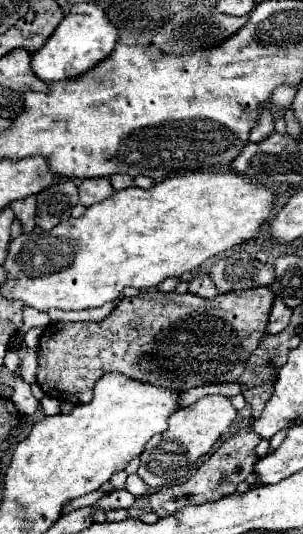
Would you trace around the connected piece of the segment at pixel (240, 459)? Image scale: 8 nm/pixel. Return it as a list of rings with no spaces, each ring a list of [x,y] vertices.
[[[250,424],[244,426],[238,434],[234,434],[232,438],[228,438],[200,468],[198,472],[182,486],[168,486],[162,488],[154,494],[148,496],[152,510],[158,516],[170,516],[172,512],[178,512],[180,508],[188,506],[188,504],[204,504],[204,502],[216,502],[224,496],[230,496],[236,492],[238,484],[244,482],[250,474],[252,474],[252,466],[258,460],[258,456],[254,454],[254,448],[258,446],[260,436],[252,432]]]

